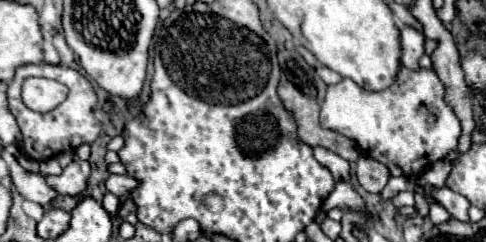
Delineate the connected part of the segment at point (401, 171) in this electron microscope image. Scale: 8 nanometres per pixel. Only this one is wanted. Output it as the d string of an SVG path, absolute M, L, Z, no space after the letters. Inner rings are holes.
M402 66L394 84L382 92L368 92L344 78L340 84L328 86L326 100L320 112L320 124L326 130L348 136L358 148L386 164L392 176L420 176L428 166L452 152L460 138L460 122L452 108L444 102L444 84L434 70L408 70ZM426 106L436 114L434 124L418 118L418 108Z

